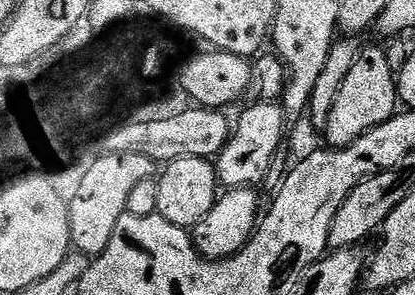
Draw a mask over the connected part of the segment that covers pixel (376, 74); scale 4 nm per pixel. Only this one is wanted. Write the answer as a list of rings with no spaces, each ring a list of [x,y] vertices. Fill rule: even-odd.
[[[369,47],[358,54],[355,65],[347,73],[339,93],[335,97],[335,105],[329,114],[327,125],[323,129],[323,135],[330,148],[338,149],[340,147],[350,147],[355,141],[379,125],[383,125],[388,119],[392,119],[399,107],[397,80],[391,66],[388,65],[389,55],[381,47]]]

